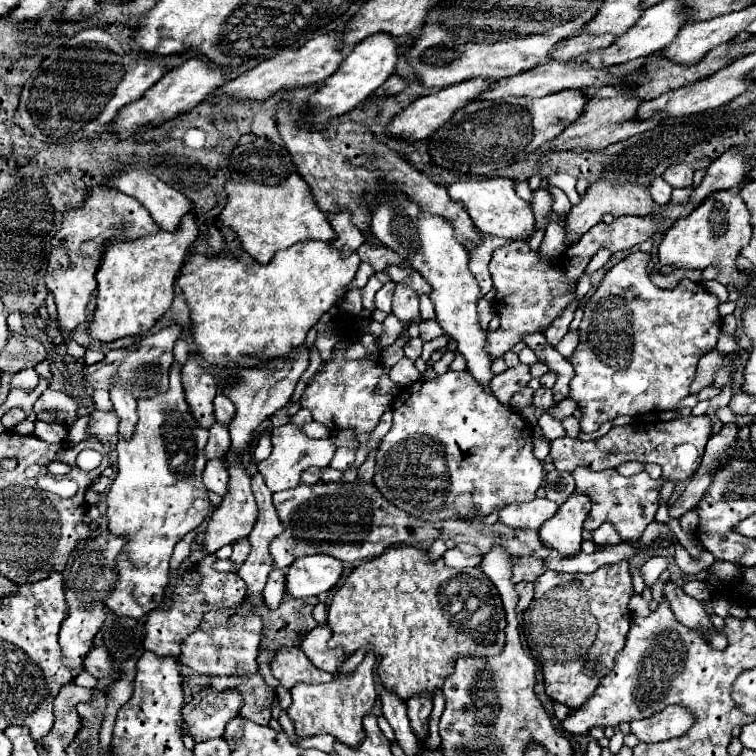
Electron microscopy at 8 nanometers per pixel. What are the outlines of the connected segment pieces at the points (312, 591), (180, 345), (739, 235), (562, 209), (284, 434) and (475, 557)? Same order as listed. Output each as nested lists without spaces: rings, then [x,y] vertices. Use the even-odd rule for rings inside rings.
[[[313,554],[295,560],[285,574],[285,592],[293,598],[319,596],[331,590],[343,572],[343,564],[333,556]]]
[[[179,338],[176,341],[174,350],[173,350],[173,354],[174,354],[174,358],[175,360],[179,363],[179,365],[181,366],[181,368],[186,364],[186,361],[188,359],[189,356],[189,347],[188,347],[188,343]]]
[[[715,190],[711,192],[689,216],[677,218],[673,226],[667,230],[659,244],[659,264],[677,266],[677,268],[707,268],[709,264],[717,264],[721,272],[715,280],[721,284],[747,284],[745,272],[735,268],[735,258],[739,250],[749,244],[751,240],[751,212],[745,200],[739,196],[737,190]]]
[[[549,186],[549,194],[553,198],[553,212],[557,212],[561,218],[565,218],[565,214],[571,210],[571,202],[565,196],[563,190],[559,190],[557,186]]]
[[[285,424],[279,428],[271,430],[271,444],[273,444],[273,452],[267,460],[259,462],[259,472],[265,478],[265,484],[271,492],[279,492],[279,490],[289,490],[301,484],[301,472],[311,468],[311,466],[319,466],[325,468],[329,466],[333,454],[335,454],[335,444],[331,438],[309,438],[297,424]]]
[[[457,544],[443,554],[443,560],[451,568],[465,568],[465,566],[479,566],[479,548],[475,544]]]

